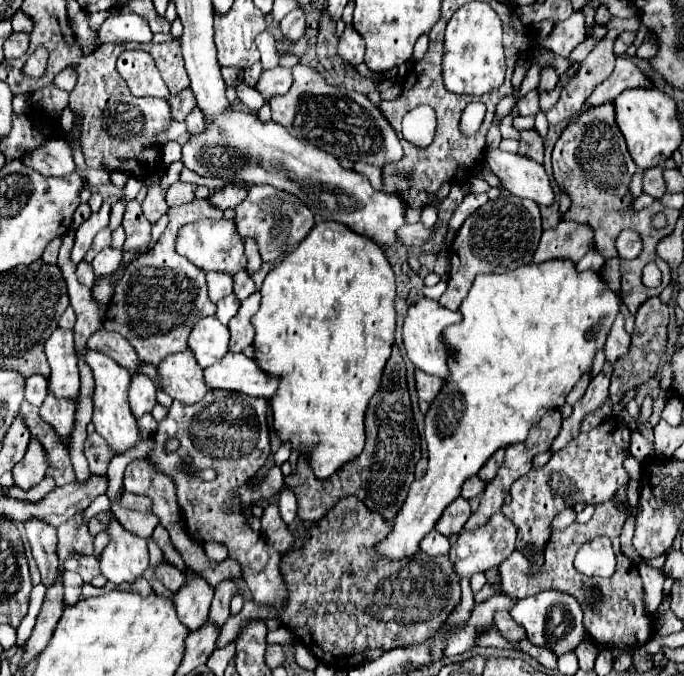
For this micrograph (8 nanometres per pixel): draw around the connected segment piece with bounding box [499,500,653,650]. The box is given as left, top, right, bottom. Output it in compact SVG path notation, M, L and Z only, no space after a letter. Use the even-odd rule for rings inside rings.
M609 500L609 502L601 502L595 506L595 514L589 522L585 522L585 524L573 522L569 528L553 532L545 546L545 566L539 576L527 576L527 568L529 568L527 560L523 558L523 554L513 552L509 558L505 558L499 564L501 580L503 580L501 592L511 598L527 598L541 590L569 592L575 598L579 598L579 602L583 604L583 612L585 612L583 622L593 640L597 640L599 644L605 644L609 648L625 646L631 650L647 644L647 640L653 636L653 630L651 630L653 622L647 616L645 606L643 606L641 578L639 578L637 566L629 558L625 558L619 550L619 534L621 534L625 520L627 520L627 516L615 508L613 500ZM595 536L607 536L613 544L613 550L617 556L617 568L611 578L587 578L587 576L579 574L573 566L573 558L575 558L579 546L593 540Z

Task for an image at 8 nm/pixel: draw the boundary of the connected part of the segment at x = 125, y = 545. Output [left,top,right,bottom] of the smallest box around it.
[101,516,149,586]

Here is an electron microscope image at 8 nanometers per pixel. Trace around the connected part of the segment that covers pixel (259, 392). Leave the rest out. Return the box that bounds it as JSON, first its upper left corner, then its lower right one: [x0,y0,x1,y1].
[203,354,277,398]

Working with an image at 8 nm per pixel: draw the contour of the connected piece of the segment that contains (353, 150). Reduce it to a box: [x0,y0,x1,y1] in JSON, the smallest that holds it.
[269,66,403,168]

